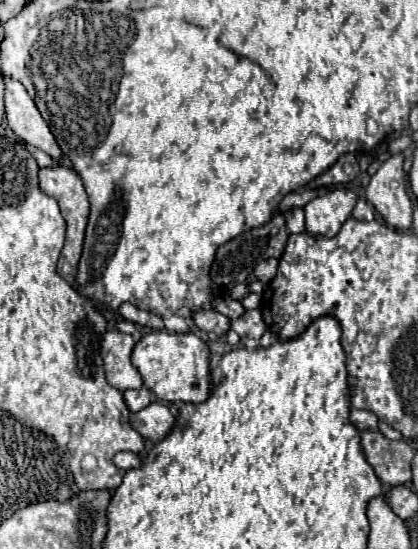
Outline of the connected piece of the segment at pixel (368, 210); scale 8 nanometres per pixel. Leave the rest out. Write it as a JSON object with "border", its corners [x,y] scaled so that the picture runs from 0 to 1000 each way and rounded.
{"border":[[[859,362],[842,384],[842,395],[856,403],[890,403],[897,397],[895,377],[880,366]]]}

